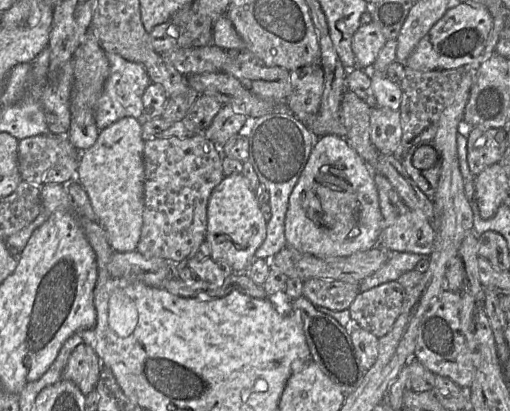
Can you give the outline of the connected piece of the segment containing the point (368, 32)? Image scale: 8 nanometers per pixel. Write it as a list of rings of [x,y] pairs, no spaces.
[[[375,22],[360,25],[352,37],[352,51],[357,67],[361,69],[373,67],[372,65],[386,41],[387,39]]]

